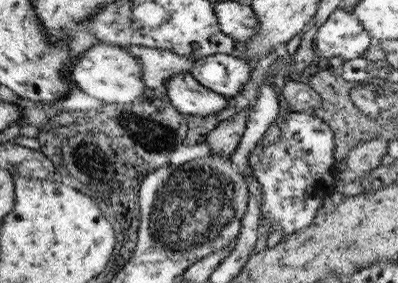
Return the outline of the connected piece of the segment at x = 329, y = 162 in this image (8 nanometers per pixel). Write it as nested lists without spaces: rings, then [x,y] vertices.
[[[291,111],[281,121],[277,121],[277,126],[281,130],[281,139],[267,144],[261,139],[257,143],[257,147],[251,149],[248,160],[248,170],[246,174],[259,182],[261,186],[261,216],[260,220],[269,220],[269,235],[274,230],[281,230],[281,240],[285,240],[287,236],[293,236],[299,230],[305,230],[313,218],[317,216],[319,208],[323,206],[323,200],[331,194],[336,193],[335,181],[336,158],[335,156],[335,135],[333,129],[321,119],[315,117],[311,111]]]

